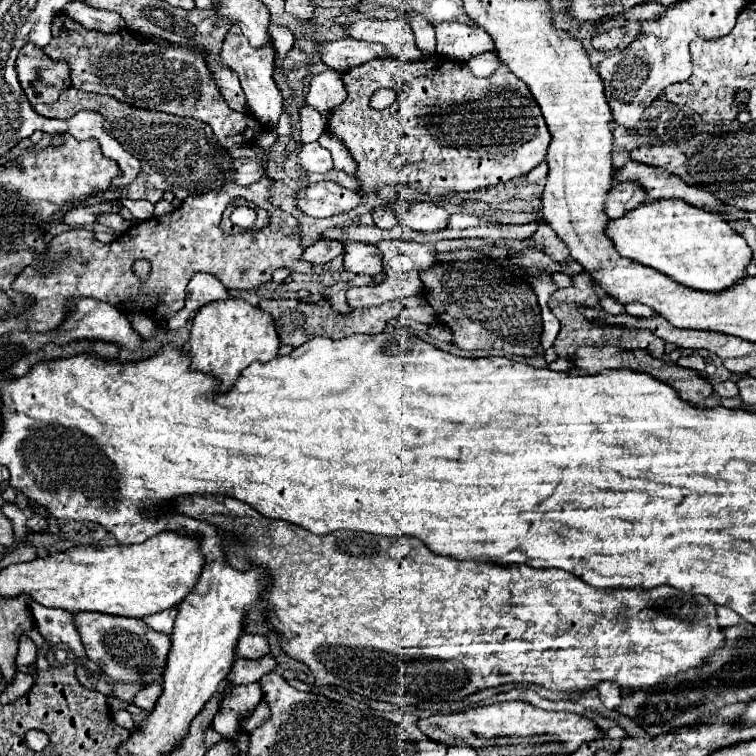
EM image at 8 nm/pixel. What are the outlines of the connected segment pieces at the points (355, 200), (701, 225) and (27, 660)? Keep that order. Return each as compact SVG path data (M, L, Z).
M318 182L296 192L296 206L312 218L328 218L348 212L360 204L360 194L334 182Z
M646 200L618 220L610 220L606 236L614 242L620 256L660 270L676 282L694 290L718 292L746 276L752 250L718 214L696 208L684 200Z
M22 634L20 640L18 640L18 654L16 654L16 664L18 666L28 666L28 664L34 664L36 662L36 646L34 642Z

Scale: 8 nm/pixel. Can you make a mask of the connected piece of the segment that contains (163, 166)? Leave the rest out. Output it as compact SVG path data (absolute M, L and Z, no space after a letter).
M76 88L64 90L58 102L50 106L36 104L34 110L38 114L44 114L46 118L72 118L78 110L92 110L102 114L106 132L114 136L126 152L140 160L142 174L146 178L146 188L156 188L162 192L170 190L178 200L186 200L190 194L206 190L220 190L226 182L232 182L232 158L224 148L218 146L210 126L206 126L204 122L182 116L170 116L162 112L138 110L134 106L118 102L116 98L88 94Z

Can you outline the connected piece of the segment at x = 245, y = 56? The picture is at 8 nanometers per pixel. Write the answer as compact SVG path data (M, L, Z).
M238 26L230 28L230 32L228 32L228 36L226 36L224 44L222 44L222 52L220 52L222 62L238 74L252 116L256 120L260 120L268 128L274 128L283 113L282 94L280 94L280 90L276 88L276 84L272 80L274 56L276 56L276 50L274 50L274 46L270 42L264 44L262 48L252 48L250 42L246 40L246 36L238 30Z

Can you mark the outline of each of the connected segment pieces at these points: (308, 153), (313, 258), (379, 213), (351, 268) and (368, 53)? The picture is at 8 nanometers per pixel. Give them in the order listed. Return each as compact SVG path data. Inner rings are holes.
M312 142L298 150L298 166L306 172L324 174L324 172L332 170L332 156L318 142Z
M318 240L302 252L302 260L310 264L328 264L332 258L342 254L342 242L336 240Z
M380 206L372 210L372 220L374 220L374 224L376 224L378 228L384 228L384 230L390 230L392 226L397 224L394 215L394 212L390 208L386 210L386 206L384 206L384 208Z
M344 242L344 270L352 274L374 276L382 272L382 258L372 244Z
M342 38L336 42L320 44L320 56L326 66L338 72L346 72L348 68L360 66L372 58L386 58L386 50L382 46L374 46L372 42L358 42L354 38Z

